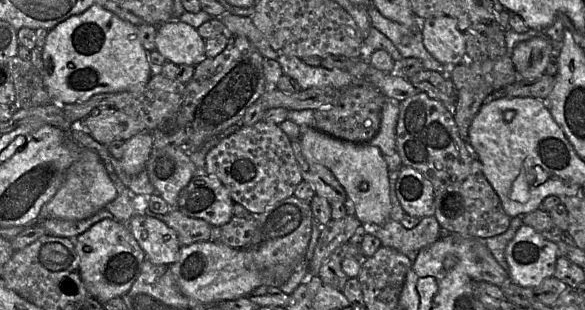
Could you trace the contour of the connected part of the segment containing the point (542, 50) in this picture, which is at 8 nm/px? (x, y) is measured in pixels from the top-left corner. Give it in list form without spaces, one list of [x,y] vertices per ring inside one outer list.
[[[535,37],[514,47],[510,58],[521,80],[533,82],[545,74],[553,54],[550,40]]]

